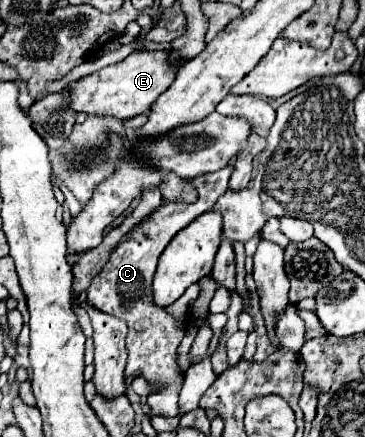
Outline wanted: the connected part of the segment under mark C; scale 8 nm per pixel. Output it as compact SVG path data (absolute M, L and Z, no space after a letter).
M227 166L215 174L203 174L203 178L195 178L195 188L199 190L199 198L191 206L161 206L151 214L151 222L147 226L135 226L135 234L131 238L125 238L113 252L109 262L103 266L103 270L93 278L89 290L87 290L87 304L91 304L97 310L103 310L105 314L111 314L115 318L121 318L127 322L127 352L129 352L129 374L135 370L141 370L143 378L147 378L153 384L163 384L165 388L149 394L147 404L151 408L149 418L155 416L177 416L177 398L179 390L183 386L183 374L177 368L175 354L177 348L185 336L187 320L175 322L173 316L167 314L165 308L151 306L151 278L157 268L157 260L165 246L171 242L171 238L191 224L197 216L209 212L217 198L227 192L227 182L231 176L233 166Z

